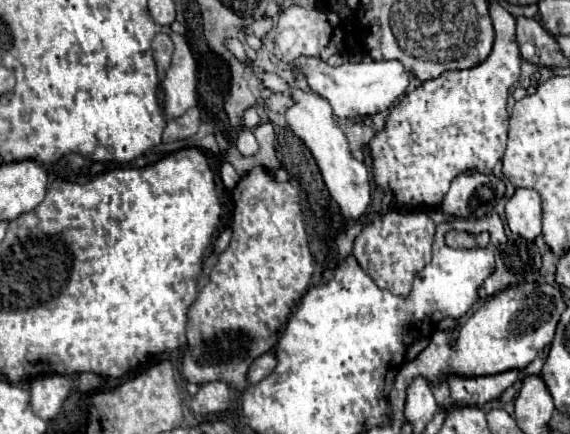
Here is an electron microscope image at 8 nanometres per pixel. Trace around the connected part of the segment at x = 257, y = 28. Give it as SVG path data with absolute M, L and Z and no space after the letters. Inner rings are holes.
M261 18L261 20L255 20L253 24L245 26L245 28L243 28L243 32L245 32L245 34L255 34L257 38L265 38L265 36L267 36L267 32L269 32L271 28L273 28L271 18Z

